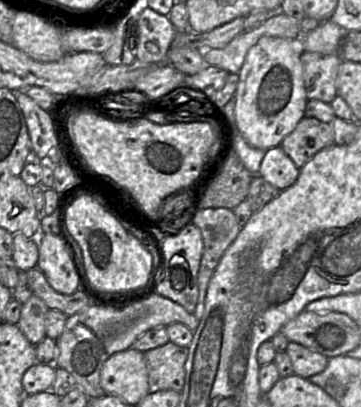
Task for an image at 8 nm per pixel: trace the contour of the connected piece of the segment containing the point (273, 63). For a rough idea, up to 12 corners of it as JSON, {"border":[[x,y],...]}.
{"border":[[263,36],[238,73],[236,126],[280,146],[308,102],[298,40]]}

